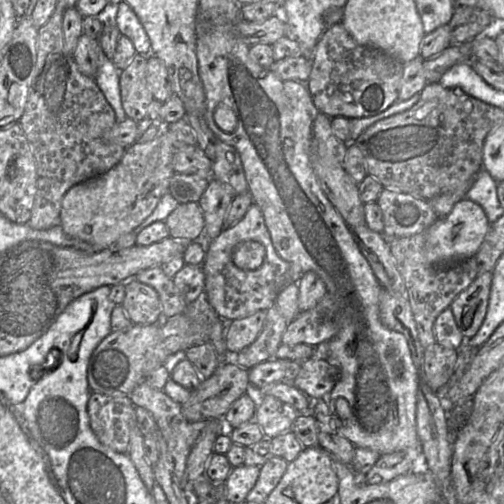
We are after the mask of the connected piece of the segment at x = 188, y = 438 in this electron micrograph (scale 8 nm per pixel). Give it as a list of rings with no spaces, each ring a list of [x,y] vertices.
[[[146,381],[134,389],[130,395],[130,399],[136,407],[145,408],[152,414],[158,426],[158,433],[166,440],[168,449],[173,457],[176,477],[183,483],[186,479],[186,464],[188,456],[207,424],[213,420],[197,422],[188,421],[183,416],[181,404],[173,401],[165,394],[164,390],[156,390],[152,388]]]

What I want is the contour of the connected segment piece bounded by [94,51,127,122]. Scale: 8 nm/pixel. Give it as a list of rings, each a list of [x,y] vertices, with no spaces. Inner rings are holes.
[[[103,51],[100,52],[98,69],[94,76],[94,81],[115,111],[117,122],[121,122],[127,118],[120,96],[119,76],[121,71],[116,68],[112,60],[105,56]]]

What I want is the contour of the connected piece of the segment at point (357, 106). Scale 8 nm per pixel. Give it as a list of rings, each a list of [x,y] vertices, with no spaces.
[[[339,22],[326,28],[312,52],[312,71],[307,87],[315,107],[330,118],[370,117],[385,111],[398,100],[403,68],[404,64],[396,58],[378,49],[358,44]]]

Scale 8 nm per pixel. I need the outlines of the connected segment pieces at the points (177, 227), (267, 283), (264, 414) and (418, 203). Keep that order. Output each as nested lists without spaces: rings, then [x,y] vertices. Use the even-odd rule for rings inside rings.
[[[199,202],[179,204],[165,223],[170,237],[179,241],[198,241],[204,234],[204,215]]]
[[[252,203],[244,217],[235,225],[225,227],[206,247],[202,264],[205,274],[204,294],[207,301],[225,322],[246,318],[275,304],[277,295],[289,284],[298,283],[302,273],[298,266],[283,260],[273,246],[270,233],[257,204]],[[244,241],[257,241],[265,248],[265,258],[256,270],[242,270],[233,262],[234,248]]]
[[[263,395],[258,397],[259,401],[254,420],[260,426],[264,436],[271,439],[291,431],[299,412],[274,396]]]
[[[383,188],[376,203],[383,216],[382,234],[387,239],[425,232],[439,218],[429,201],[394,189]]]

